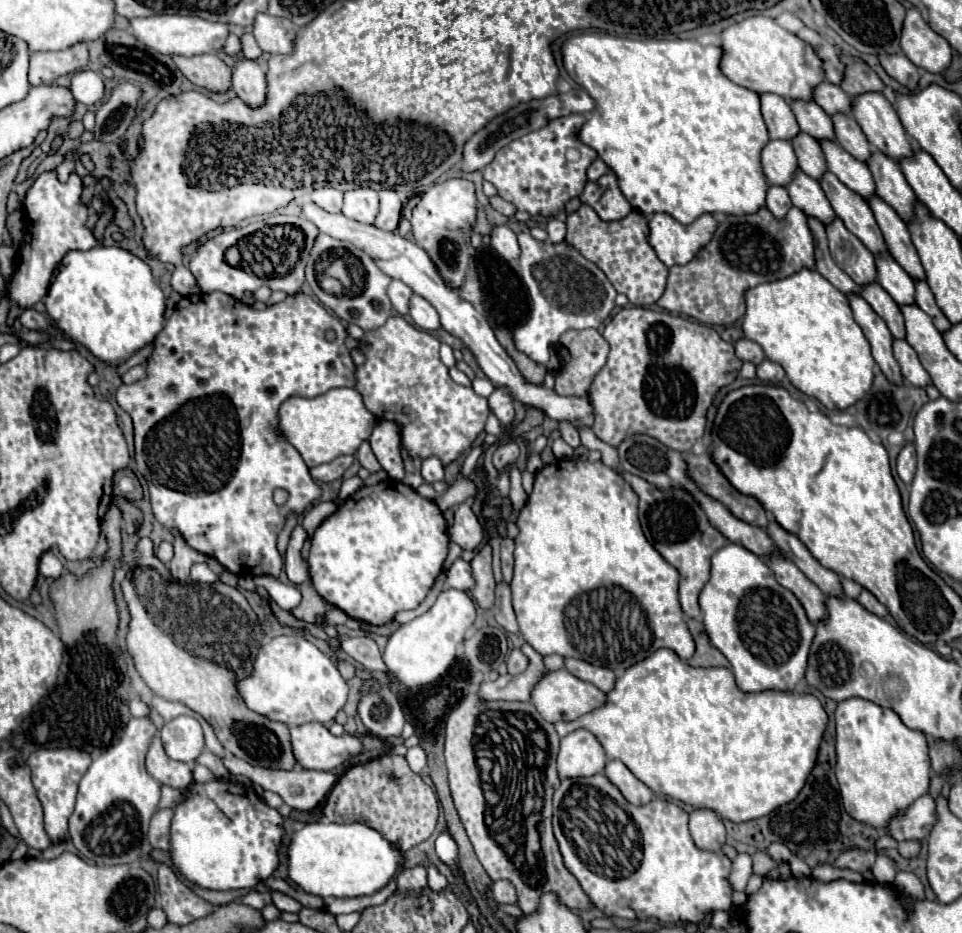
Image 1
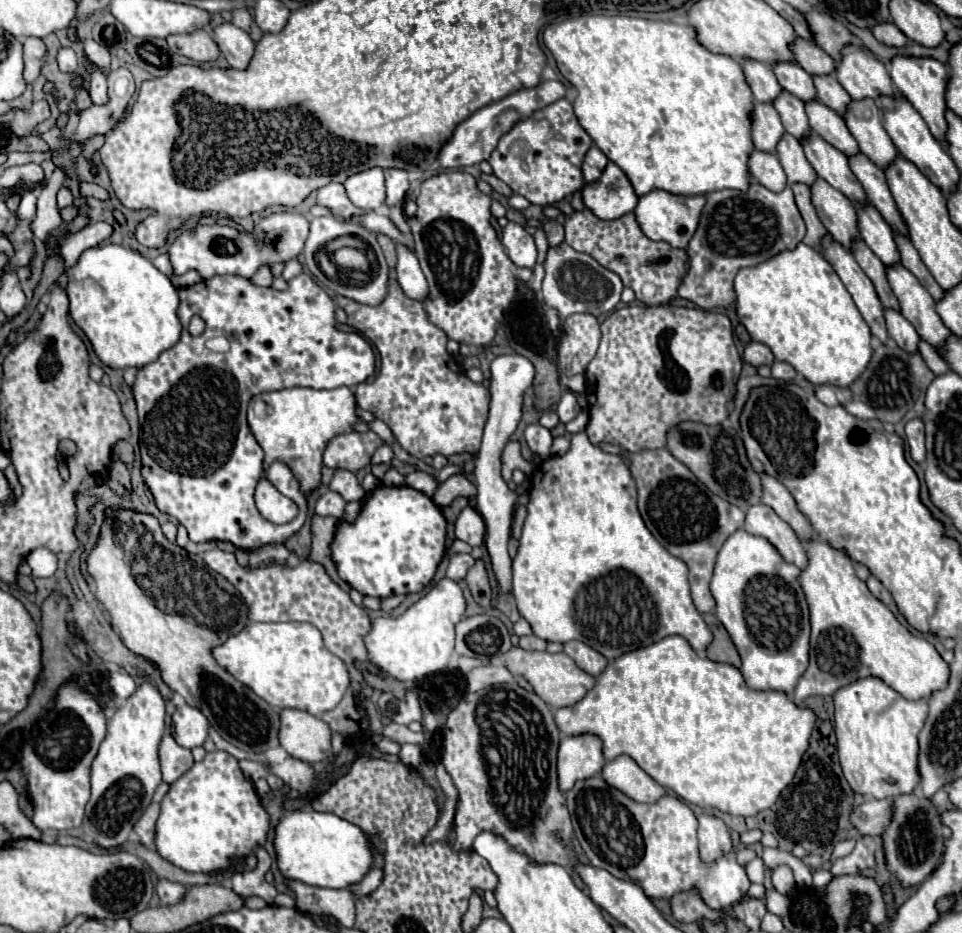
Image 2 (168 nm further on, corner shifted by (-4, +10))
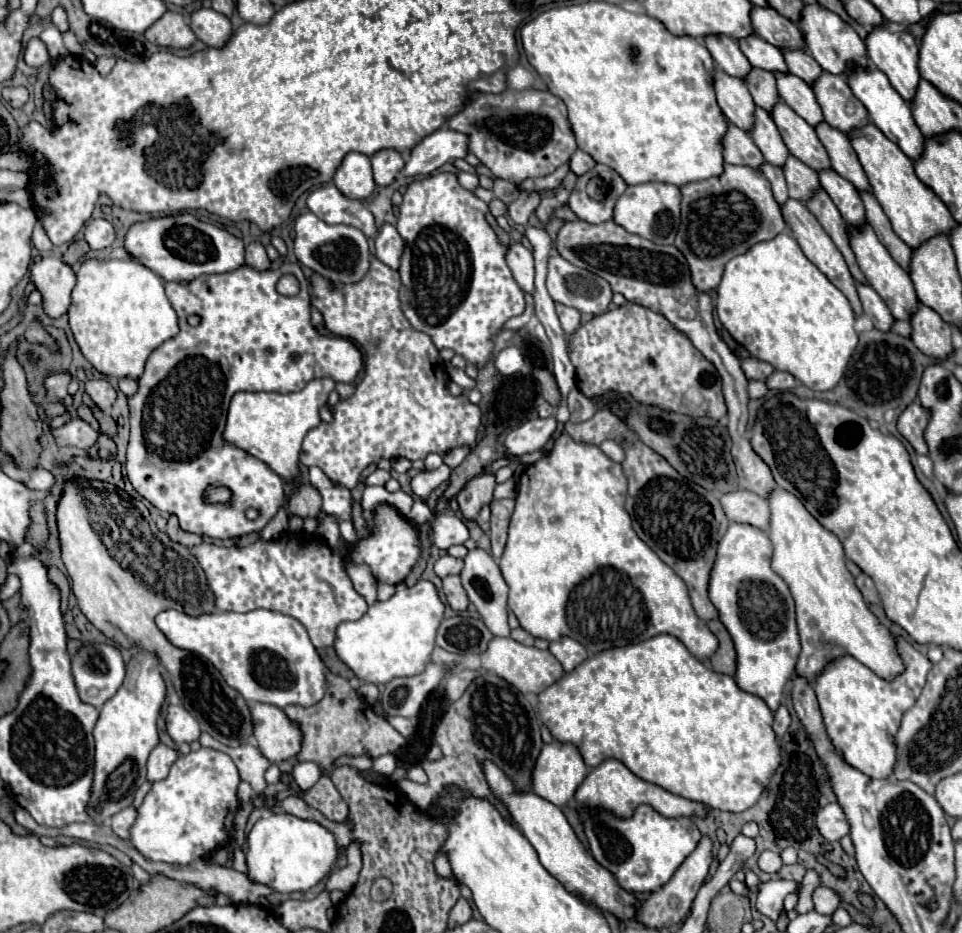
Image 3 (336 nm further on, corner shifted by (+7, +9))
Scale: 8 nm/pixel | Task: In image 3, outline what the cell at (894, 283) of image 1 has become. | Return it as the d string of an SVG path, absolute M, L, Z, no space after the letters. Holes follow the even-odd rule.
M831 169L819 171L819 181L821 181L821 187L827 191L827 195L833 199L845 223L855 229L861 229L867 217L865 217L865 207L857 189Z

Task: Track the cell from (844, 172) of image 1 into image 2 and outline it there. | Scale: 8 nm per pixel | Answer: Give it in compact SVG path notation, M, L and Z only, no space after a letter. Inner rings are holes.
M818 98L804 102L804 106L806 106L806 116L810 120L810 128L818 136L822 136L826 142L830 142L834 148L838 148L846 156L860 152L854 136L848 132L840 114L834 114L834 110L830 110L828 106L822 106Z

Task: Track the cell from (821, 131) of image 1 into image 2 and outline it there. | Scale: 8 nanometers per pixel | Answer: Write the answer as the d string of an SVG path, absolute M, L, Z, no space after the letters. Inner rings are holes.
M776 62L772 66L772 70L784 90L796 94L804 102L816 98L812 76L806 74L806 70L802 70L802 66L798 66L794 62Z

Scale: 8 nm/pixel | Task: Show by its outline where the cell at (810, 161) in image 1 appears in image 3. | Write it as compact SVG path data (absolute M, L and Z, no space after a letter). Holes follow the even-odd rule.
M751 71L751 75L745 79L751 97L755 101L757 107L765 109L767 113L773 111L773 107L781 101L779 91L777 91L777 81L775 75L771 75L769 71Z

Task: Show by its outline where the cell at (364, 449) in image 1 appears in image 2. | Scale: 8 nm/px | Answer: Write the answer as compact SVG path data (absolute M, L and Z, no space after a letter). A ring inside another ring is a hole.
M416 470L412 474L406 476L406 484L414 490L420 490L424 492L426 496L434 496L434 490L438 490L438 480L436 480L436 474L428 474L428 472L422 472L422 470Z

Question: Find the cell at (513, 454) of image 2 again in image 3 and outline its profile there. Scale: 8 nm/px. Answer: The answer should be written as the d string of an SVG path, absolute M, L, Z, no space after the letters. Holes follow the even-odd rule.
M487 469L481 471L479 475L471 477L467 485L457 493L457 503L461 513L467 519L475 519L481 511L483 505L491 503L493 489L495 489L495 473L489 473Z

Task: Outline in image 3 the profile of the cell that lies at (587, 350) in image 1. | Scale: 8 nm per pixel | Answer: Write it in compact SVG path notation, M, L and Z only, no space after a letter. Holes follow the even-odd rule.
M557 305L557 315L559 315L561 327L563 327L563 337L565 337L565 341L569 343L571 335L573 335L573 333L579 329L579 325L581 325L581 313L575 311L573 307Z

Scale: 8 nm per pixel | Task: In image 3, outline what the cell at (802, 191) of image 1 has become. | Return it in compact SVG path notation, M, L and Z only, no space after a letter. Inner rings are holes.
M757 107L755 111L755 127L751 131L751 137L755 141L755 145L759 147L759 151L763 153L765 161L775 165L775 167L785 167L785 161L789 157L787 145L783 143L777 125L773 123L771 115L767 111L763 111L761 107Z

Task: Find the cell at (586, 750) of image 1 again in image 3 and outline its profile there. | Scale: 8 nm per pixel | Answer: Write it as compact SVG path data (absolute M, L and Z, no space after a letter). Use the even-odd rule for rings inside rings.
M547 743L535 765L533 791L549 803L563 807L567 805L577 787L587 775L587 765L579 749L571 743Z

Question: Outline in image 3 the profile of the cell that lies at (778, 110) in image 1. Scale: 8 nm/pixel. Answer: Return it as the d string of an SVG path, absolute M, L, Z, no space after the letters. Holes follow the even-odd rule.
M711 35L711 39L705 39L705 45L723 73L741 81L745 81L745 77L751 73L751 63L733 39L727 39L725 35Z

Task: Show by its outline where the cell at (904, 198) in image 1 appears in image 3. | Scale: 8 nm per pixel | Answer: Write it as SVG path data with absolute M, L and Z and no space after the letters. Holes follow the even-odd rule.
M823 73L815 85L813 85L815 97L823 109L825 121L833 127L839 129L845 135L851 135L851 131L863 129L869 123L869 113L863 107L863 103L853 95L847 79L843 75L831 75ZM853 101L857 107L855 115L845 113L845 103Z

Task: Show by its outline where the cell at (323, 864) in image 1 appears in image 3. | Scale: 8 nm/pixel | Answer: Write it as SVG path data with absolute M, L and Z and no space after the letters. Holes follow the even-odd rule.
M273 813L271 817L259 819L253 825L251 833L247 835L247 853L245 853L247 867L249 867L247 877L253 881L259 881L259 883L265 883L271 889L281 891L281 893L307 891L331 873L331 869L337 863L337 855L339 855L339 849L335 843L335 835L329 829L325 829L321 823L309 821L309 819L299 819L289 813Z

